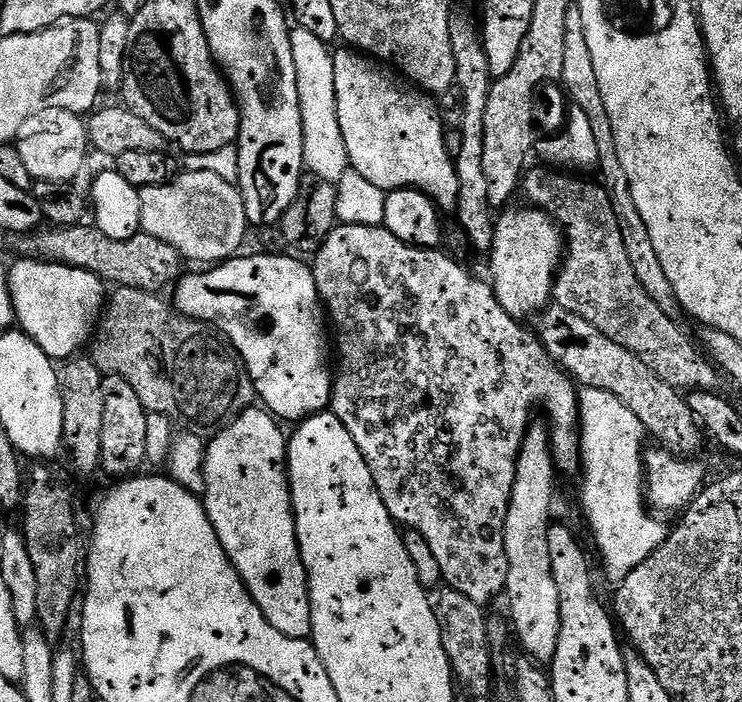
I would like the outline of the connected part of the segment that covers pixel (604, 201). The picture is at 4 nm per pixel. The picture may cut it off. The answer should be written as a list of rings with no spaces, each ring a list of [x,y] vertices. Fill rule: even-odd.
[[[548,166],[540,168],[529,167],[522,177],[522,196],[533,208],[541,208],[547,212],[557,224],[560,225],[566,241],[566,255],[562,261],[562,267],[556,277],[554,300],[559,307],[570,310],[570,314],[578,314],[578,318],[586,318],[590,326],[602,330],[606,338],[618,342],[625,350],[630,350],[646,365],[666,386],[674,386],[681,390],[695,390],[698,392],[715,392],[721,386],[721,373],[717,370],[713,361],[683,332],[677,321],[670,319],[642,290],[642,282],[630,267],[630,257],[626,255],[626,245],[622,242],[622,230],[618,230],[618,218],[614,218],[614,206],[612,199],[608,197],[608,191],[603,183],[591,184],[588,178],[577,178],[572,174],[565,174],[560,170],[553,170]]]

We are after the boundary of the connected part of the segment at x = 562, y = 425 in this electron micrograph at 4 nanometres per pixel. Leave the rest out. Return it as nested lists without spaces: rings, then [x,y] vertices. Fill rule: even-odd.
[[[340,224],[326,238],[326,242],[314,254],[316,264],[311,265],[312,277],[316,279],[316,290],[320,294],[323,307],[326,309],[327,319],[336,327],[336,344],[334,340],[334,352],[340,355],[340,361],[335,361],[334,364],[334,379],[332,381],[332,403],[330,411],[339,418],[342,426],[346,426],[346,430],[350,430],[350,438],[354,438],[354,442],[358,446],[358,450],[362,450],[362,458],[366,458],[366,466],[370,466],[370,474],[374,478],[374,482],[378,486],[378,494],[382,498],[382,502],[386,506],[386,510],[392,515],[393,520],[397,525],[403,526],[405,529],[420,532],[422,538],[426,538],[426,542],[430,542],[430,551],[433,552],[434,558],[438,558],[438,566],[442,566],[442,581],[447,587],[458,590],[458,594],[466,594],[466,598],[470,598],[473,602],[478,602],[485,606],[491,605],[490,602],[496,595],[505,591],[508,582],[508,559],[504,553],[504,519],[508,513],[510,506],[510,494],[514,490],[514,478],[516,477],[516,463],[518,462],[518,454],[520,447],[524,441],[524,435],[528,429],[530,421],[533,419],[532,407],[535,404],[540,404],[544,400],[544,408],[548,411],[547,419],[550,421],[550,431],[552,434],[552,442],[554,445],[554,455],[556,457],[556,467],[561,473],[572,472],[581,467],[580,452],[582,445],[580,443],[580,398],[578,395],[577,385],[574,383],[568,373],[563,372],[555,362],[550,358],[550,354],[544,349],[540,343],[540,337],[535,331],[524,332],[525,325],[521,321],[513,320],[510,314],[506,314],[506,310],[502,310],[502,306],[498,302],[498,298],[492,292],[491,283],[487,279],[479,280],[476,276],[471,276],[462,265],[456,260],[451,260],[444,253],[444,250],[433,250],[430,248],[416,248],[413,244],[402,242],[398,238],[394,238],[394,234],[390,234],[390,230],[386,230],[383,226],[375,228],[374,226],[350,226],[349,224]]]

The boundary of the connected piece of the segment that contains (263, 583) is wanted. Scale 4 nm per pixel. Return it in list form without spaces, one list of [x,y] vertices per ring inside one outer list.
[[[260,406],[240,413],[207,441],[204,449],[204,509],[222,542],[222,550],[238,570],[258,610],[286,638],[306,640],[312,634],[310,590],[306,566],[300,557],[296,537],[296,515],[292,513],[292,491],[288,485],[288,440],[281,421]]]

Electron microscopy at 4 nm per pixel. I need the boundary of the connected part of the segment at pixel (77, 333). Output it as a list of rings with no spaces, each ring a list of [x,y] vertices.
[[[20,258],[8,269],[10,294],[16,311],[19,331],[29,336],[54,362],[67,362],[89,343],[90,330],[95,329],[106,300],[105,285],[99,276],[68,264],[53,264],[43,258]]]

